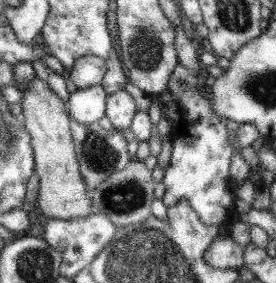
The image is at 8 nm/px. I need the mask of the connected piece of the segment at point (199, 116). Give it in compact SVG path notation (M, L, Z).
M182 64L179 65L179 67L176 68L176 70L172 73L170 84L166 87L166 90L164 90L162 93L160 93L160 96L152 96L152 101L157 100L158 105L161 110L161 117L167 118L170 126L172 128L172 153L169 165L166 166L166 171L163 178L163 184L165 188L165 193L162 198L162 201L164 205L168 208L172 205L176 205L178 203L178 200L186 199L190 202L191 206L197 213L199 213L199 216L204 221L205 225L218 225L223 226L222 222L228 218L228 214L230 214L230 210L234 208L234 202L232 202L232 194L230 194L230 188L228 188L228 168L230 168L230 161L233 161L236 156L236 148L232 142L228 142L228 129L227 129L227 122L228 118L224 118L224 116L218 116L218 114L214 114L214 110L212 110L212 104L211 100L209 98L204 97L202 94L202 90L199 91L198 87L200 86L198 74L195 72L192 72L192 70L189 70L182 66Z

